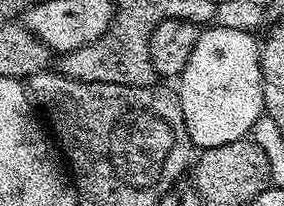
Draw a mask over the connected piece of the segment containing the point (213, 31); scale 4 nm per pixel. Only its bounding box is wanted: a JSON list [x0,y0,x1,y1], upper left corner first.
[175,24,265,150]

